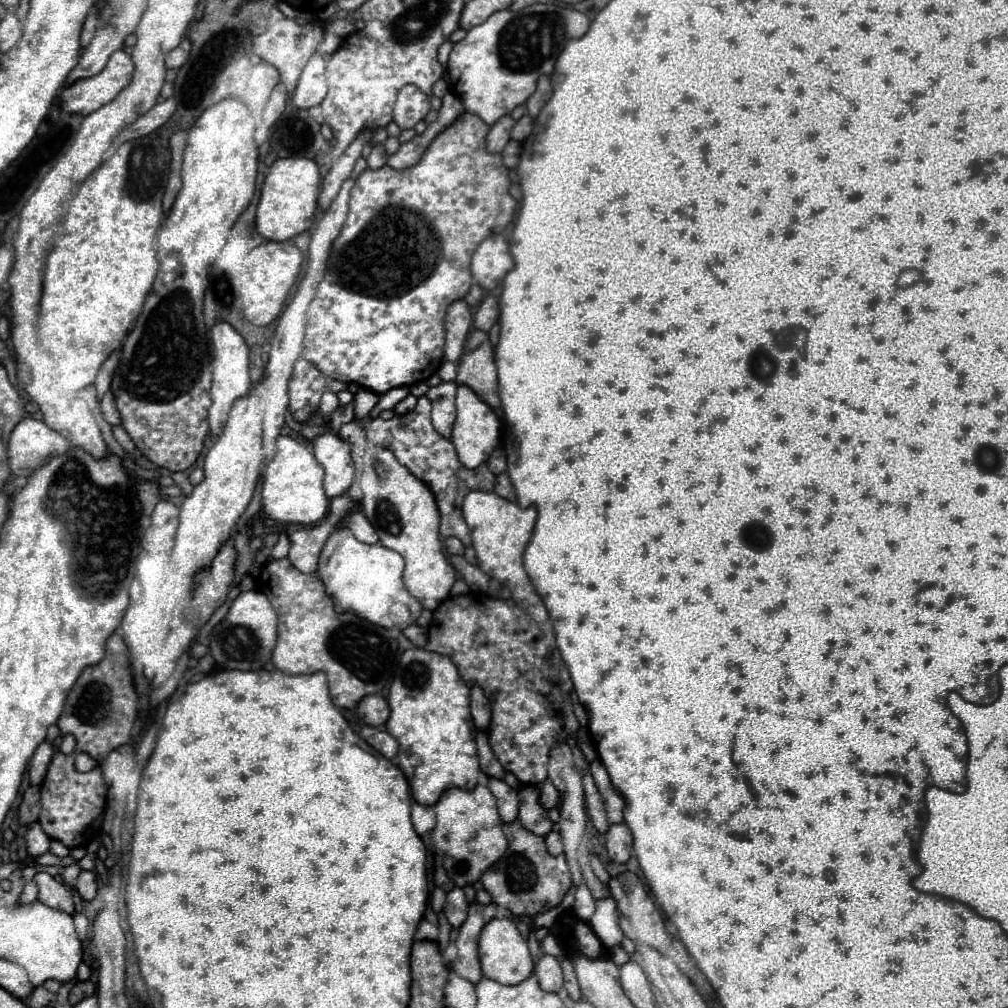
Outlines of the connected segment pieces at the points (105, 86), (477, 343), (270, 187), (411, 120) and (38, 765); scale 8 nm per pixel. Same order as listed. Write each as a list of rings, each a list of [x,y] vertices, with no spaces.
[[[119,49],[109,57],[105,69],[89,79],[79,79],[71,87],[65,87],[59,95],[61,111],[89,115],[117,97],[117,93],[131,83],[135,65],[131,57]]]
[[[477,329],[469,333],[469,341],[457,369],[457,383],[473,389],[489,407],[501,407],[501,399],[497,395],[497,369],[493,361],[493,347],[487,333]]]
[[[307,157],[277,159],[265,177],[261,201],[257,205],[257,231],[269,241],[289,241],[307,231],[315,221],[321,175],[315,161]]]
[[[405,85],[397,95],[393,121],[399,125],[401,131],[413,129],[419,121],[425,119],[429,109],[431,109],[431,97],[419,91],[415,85]]]
[[[43,741],[37,747],[37,751],[35,751],[33,759],[31,759],[31,765],[29,765],[29,781],[31,781],[31,785],[41,785],[43,783],[43,777],[45,777],[45,773],[49,769],[51,757],[53,757],[53,747],[51,747],[51,743]]]

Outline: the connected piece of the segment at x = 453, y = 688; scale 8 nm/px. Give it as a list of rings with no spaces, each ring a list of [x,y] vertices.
[[[409,649],[401,657],[401,675],[395,679],[389,691],[389,707],[391,717],[385,725],[387,733],[391,733],[399,743],[399,767],[409,779],[413,799],[419,805],[435,805],[439,797],[451,789],[459,787],[471,791],[479,779],[479,757],[475,747],[475,727],[469,713],[469,687],[459,677],[459,671],[451,663],[449,657],[439,653],[431,653],[425,649]]]

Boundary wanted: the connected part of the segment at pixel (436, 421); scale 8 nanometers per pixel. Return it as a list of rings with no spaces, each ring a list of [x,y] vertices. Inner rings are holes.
[[[439,383],[427,391],[427,399],[433,403],[433,427],[435,431],[451,439],[451,429],[455,423],[455,391],[457,383]]]

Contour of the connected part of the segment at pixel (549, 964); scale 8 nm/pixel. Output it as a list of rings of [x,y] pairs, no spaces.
[[[543,955],[539,963],[535,965],[535,975],[539,979],[539,985],[543,991],[553,991],[557,993],[563,987],[563,973],[557,957],[553,955]]]

